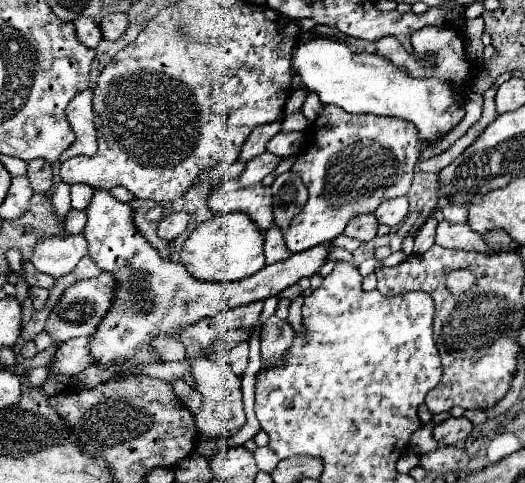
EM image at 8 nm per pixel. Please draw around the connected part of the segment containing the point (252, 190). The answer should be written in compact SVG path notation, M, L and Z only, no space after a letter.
M236 178L224 180L208 194L208 206L214 214L244 212L262 234L272 226L272 194L262 184L240 188Z

